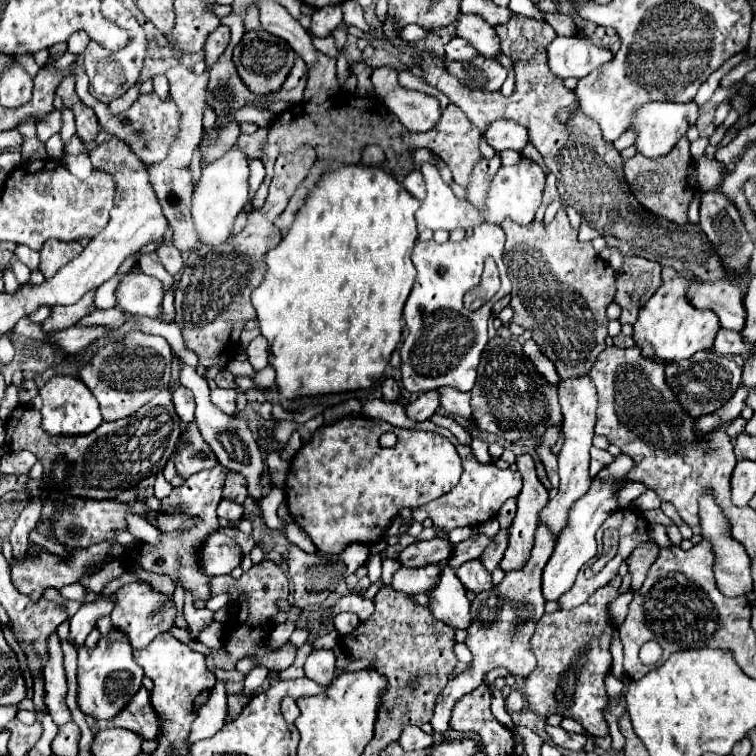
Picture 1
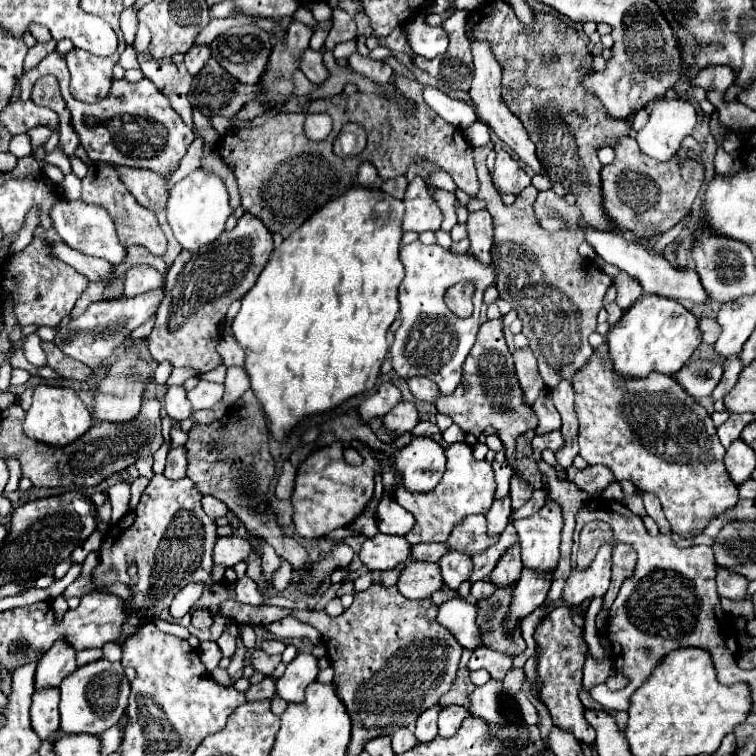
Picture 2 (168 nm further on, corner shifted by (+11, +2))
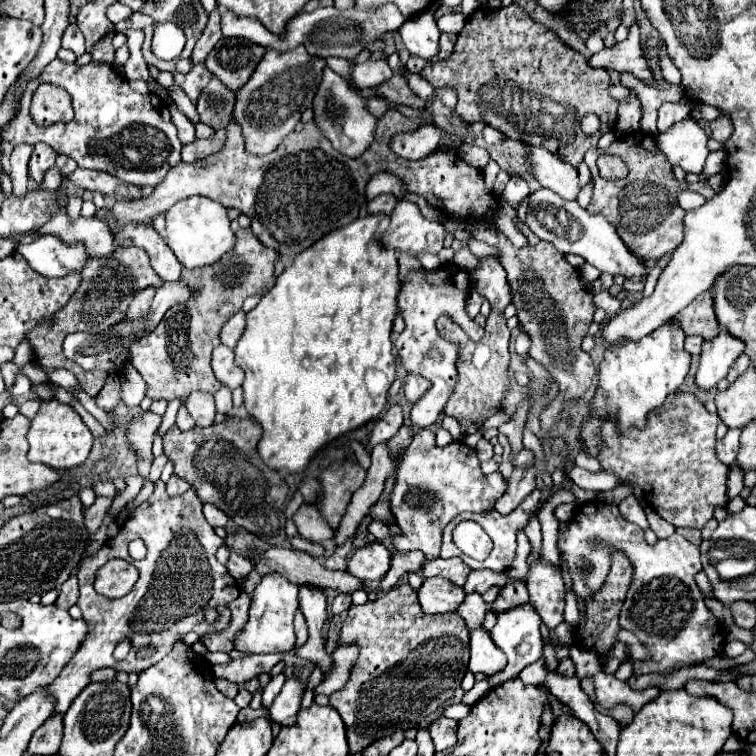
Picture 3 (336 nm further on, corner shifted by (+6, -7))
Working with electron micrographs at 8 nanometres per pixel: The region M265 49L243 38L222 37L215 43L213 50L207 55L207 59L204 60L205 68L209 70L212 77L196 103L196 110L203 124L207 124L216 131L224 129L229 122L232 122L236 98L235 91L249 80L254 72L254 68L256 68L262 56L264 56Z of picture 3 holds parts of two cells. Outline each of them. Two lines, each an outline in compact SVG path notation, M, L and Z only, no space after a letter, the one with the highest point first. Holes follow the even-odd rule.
M222 37L215 43L211 53L207 55L207 59L204 60L204 65L212 77L221 80L221 83L227 88L230 88L231 91L237 91L237 89L241 88L242 84L245 84L249 80L251 74L253 74L254 68L256 68L262 56L265 54L265 49L243 38Z
M211 77L196 103L201 122L215 131L227 127L232 122L235 98L235 91L223 85L218 78Z

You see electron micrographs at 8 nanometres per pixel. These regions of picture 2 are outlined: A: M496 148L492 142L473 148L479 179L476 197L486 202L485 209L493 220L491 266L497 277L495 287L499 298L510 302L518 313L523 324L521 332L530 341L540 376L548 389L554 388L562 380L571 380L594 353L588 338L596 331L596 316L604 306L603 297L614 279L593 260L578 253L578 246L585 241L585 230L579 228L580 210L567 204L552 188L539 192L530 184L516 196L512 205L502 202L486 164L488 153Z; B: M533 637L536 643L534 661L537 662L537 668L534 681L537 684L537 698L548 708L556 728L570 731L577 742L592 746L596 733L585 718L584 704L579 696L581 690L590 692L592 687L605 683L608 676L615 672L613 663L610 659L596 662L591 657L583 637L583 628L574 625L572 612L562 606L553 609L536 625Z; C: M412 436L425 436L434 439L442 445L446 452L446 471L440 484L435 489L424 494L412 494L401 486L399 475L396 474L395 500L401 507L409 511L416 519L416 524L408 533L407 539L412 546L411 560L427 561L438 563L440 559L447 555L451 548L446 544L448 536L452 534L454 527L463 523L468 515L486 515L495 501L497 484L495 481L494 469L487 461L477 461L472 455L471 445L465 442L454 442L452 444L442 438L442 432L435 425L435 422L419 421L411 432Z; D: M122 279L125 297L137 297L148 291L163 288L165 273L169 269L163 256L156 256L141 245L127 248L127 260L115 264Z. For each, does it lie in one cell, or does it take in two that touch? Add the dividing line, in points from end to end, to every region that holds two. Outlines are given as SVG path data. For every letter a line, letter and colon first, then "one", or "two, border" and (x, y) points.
A: two, border (538, 191), (533, 202), (533, 210), (536, 218), (545, 227), (578, 228)
B: two, border (588, 651), (585, 654), (582, 671), (583, 689)
C: two, border (445, 542), (420, 542), (413, 545)
D: two, border (164, 274), (148, 264), (140, 263), (131, 266), (124, 273), (123, 278)

